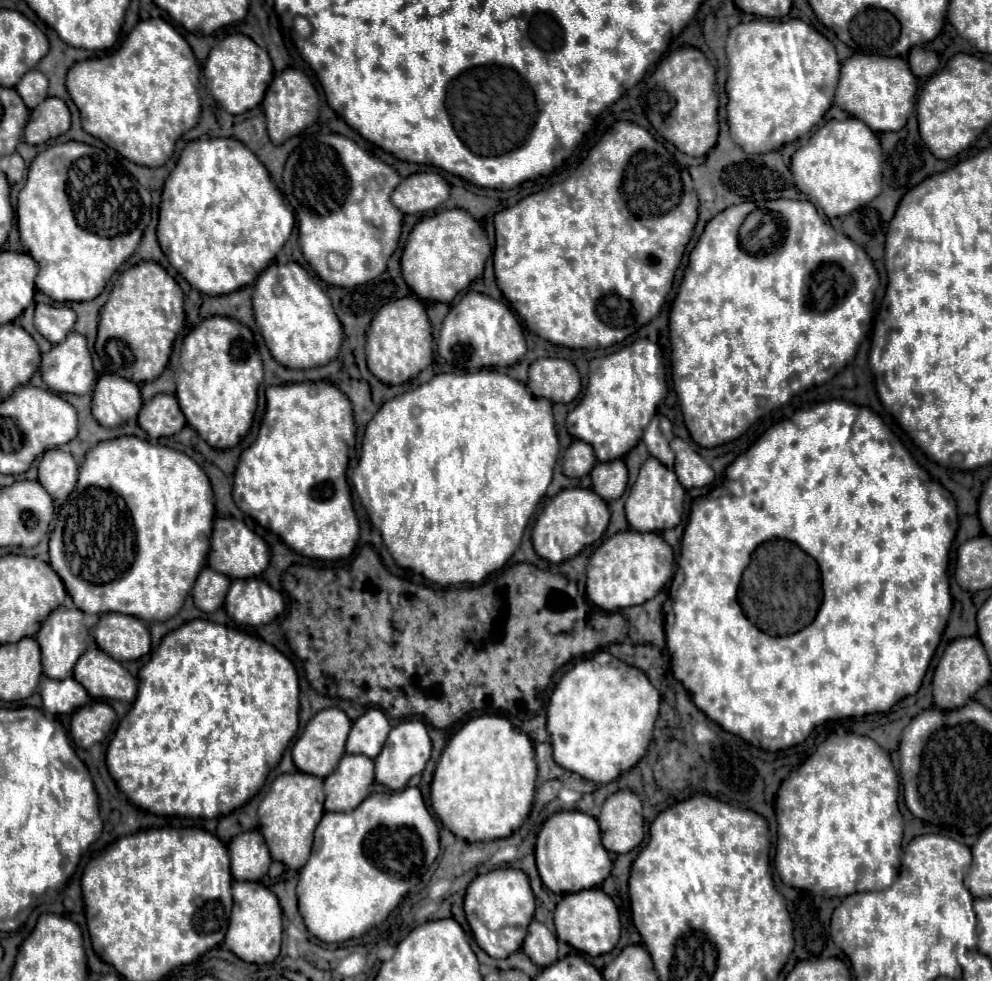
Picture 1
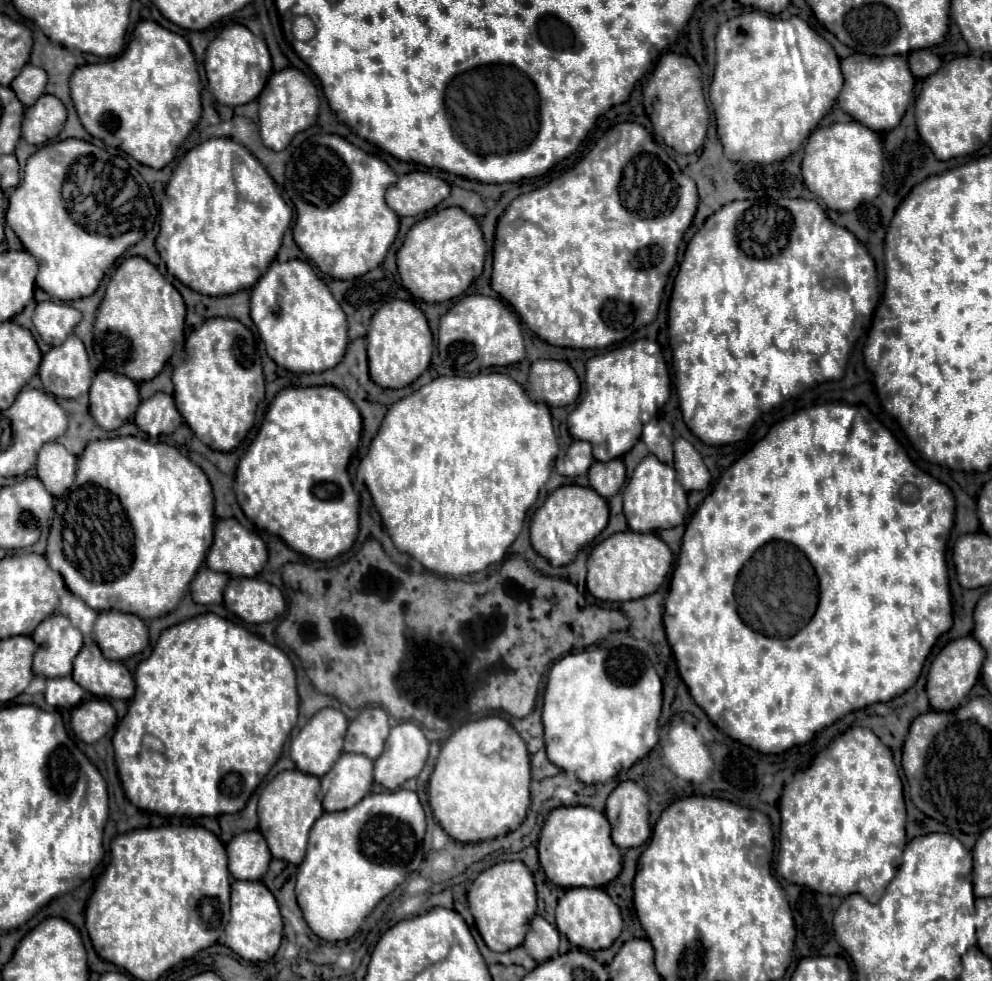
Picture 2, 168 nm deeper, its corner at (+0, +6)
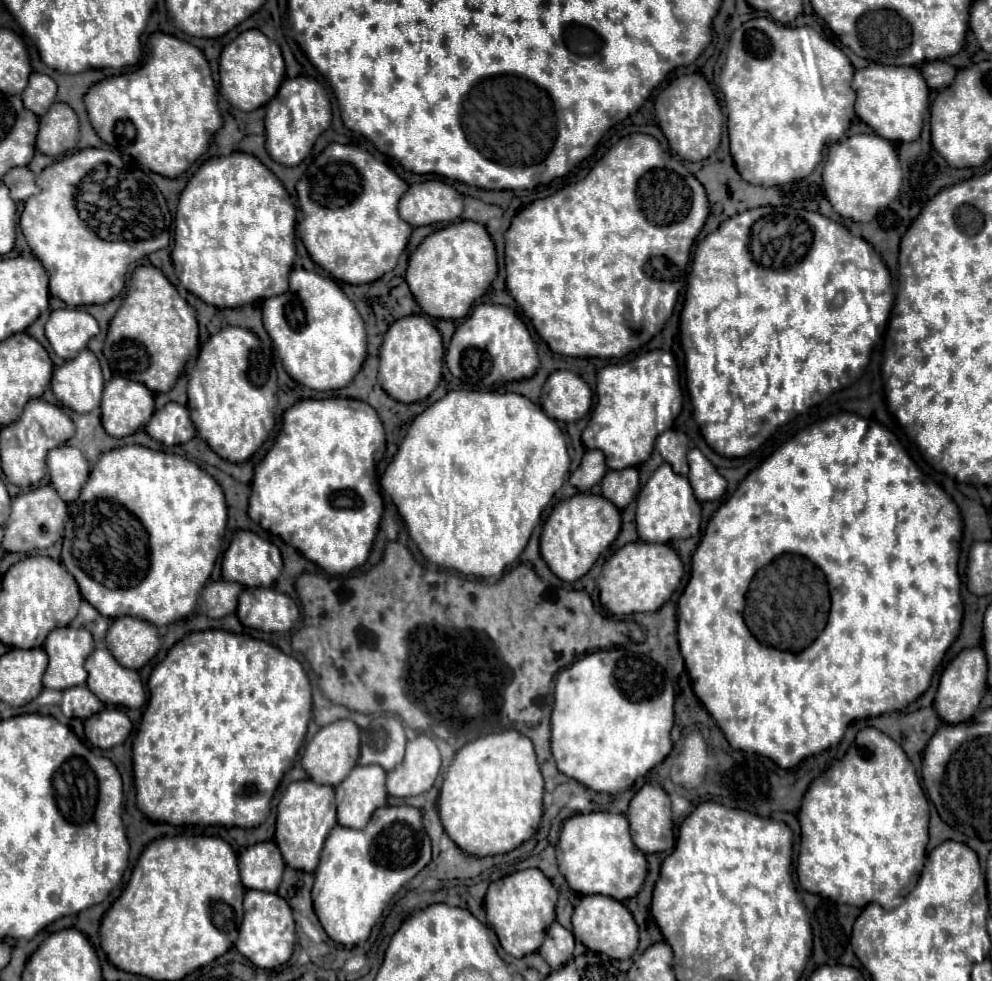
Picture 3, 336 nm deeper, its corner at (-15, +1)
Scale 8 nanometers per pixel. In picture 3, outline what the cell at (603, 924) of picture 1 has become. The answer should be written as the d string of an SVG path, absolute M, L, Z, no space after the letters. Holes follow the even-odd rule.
M583 896L581 902L575 906L573 912L573 934L579 942L583 942L589 950L607 954L609 958L627 960L635 954L639 934L633 914L625 908L623 902L615 898L603 898L603 896Z

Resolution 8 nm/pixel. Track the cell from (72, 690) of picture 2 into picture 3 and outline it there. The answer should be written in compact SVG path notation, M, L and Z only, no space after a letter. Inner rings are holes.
M73 686L63 690L63 702L61 710L67 718L89 718L91 714L99 712L103 704L87 686Z

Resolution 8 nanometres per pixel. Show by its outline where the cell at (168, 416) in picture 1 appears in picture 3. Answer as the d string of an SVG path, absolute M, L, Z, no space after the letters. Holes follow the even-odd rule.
M169 402L157 410L145 430L153 440L165 446L185 444L195 436L195 426L187 414L187 408L177 402Z

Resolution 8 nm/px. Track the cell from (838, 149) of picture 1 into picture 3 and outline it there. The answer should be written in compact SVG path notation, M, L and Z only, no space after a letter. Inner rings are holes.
M857 134L837 146L831 144L823 166L823 186L825 196L837 214L855 222L869 222L899 194L901 166L895 144L877 134Z

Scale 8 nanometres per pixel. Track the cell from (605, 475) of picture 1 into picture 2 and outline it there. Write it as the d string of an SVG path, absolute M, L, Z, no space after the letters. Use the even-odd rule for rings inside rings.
M620 459L600 463L594 461L590 467L590 487L596 489L604 499L610 499L620 491L620 487L626 481L626 469Z

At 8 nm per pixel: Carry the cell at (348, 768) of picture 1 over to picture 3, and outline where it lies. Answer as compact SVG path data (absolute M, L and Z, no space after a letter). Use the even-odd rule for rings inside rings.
M369 764L369 766L355 766L349 776L341 782L341 798L337 800L337 822L341 826L347 828L355 828L361 830L367 824L367 818L371 818L371 814L379 808L387 804L387 788L385 788L385 778L387 772L377 766L377 764Z

